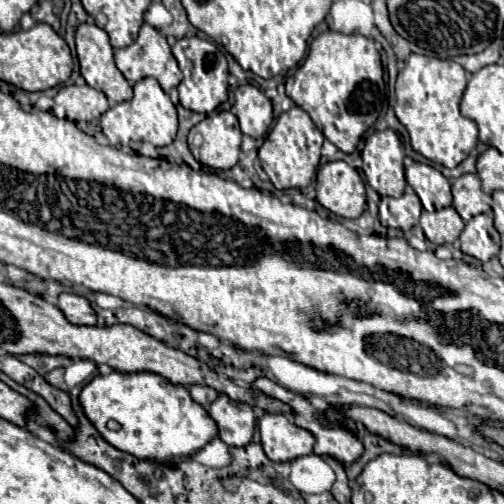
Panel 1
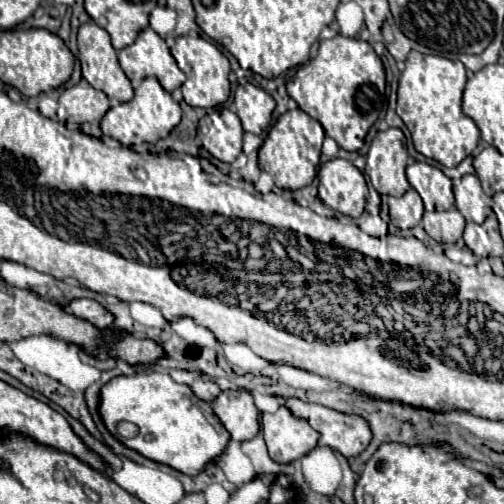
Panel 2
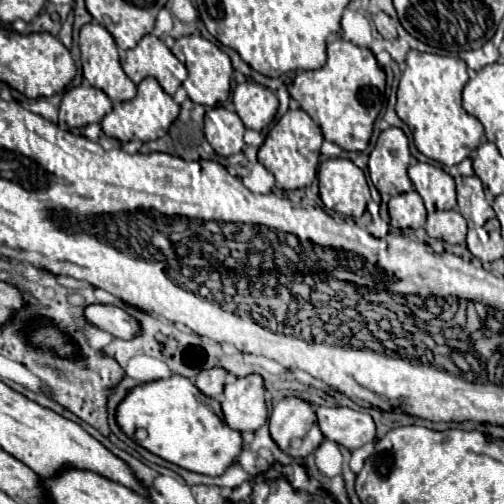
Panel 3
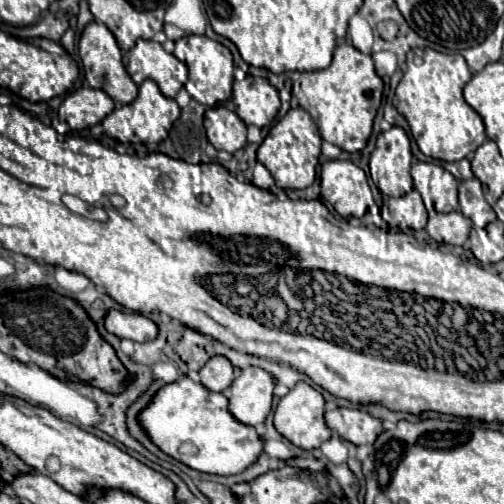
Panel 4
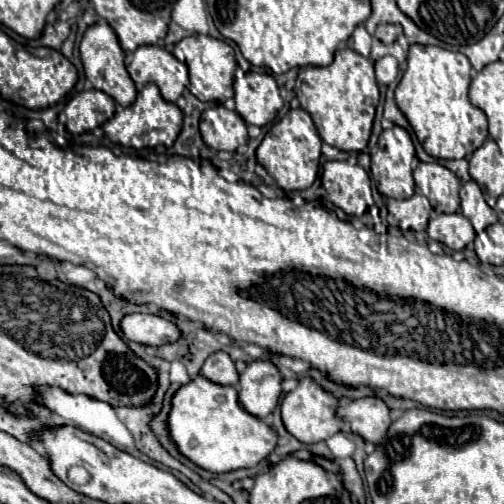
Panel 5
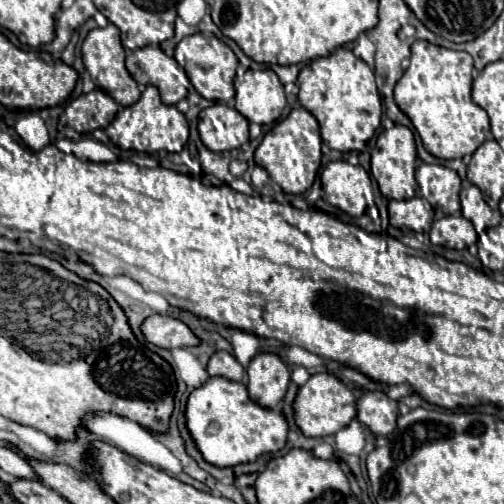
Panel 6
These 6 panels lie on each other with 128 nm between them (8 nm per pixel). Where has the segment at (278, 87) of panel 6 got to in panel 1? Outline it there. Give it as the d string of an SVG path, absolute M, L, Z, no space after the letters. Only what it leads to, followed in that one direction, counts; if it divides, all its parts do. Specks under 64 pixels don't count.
M244 84L236 88L234 94L236 102L236 116L240 120L242 134L252 138L262 138L270 124L272 124L272 104L264 96L262 90L258 90L252 84Z

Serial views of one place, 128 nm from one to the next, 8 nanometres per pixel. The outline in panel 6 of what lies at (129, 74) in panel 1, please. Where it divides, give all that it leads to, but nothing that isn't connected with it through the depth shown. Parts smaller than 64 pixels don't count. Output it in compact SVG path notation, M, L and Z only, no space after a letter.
M144 46L126 57L126 68L142 86L156 86L164 104L176 104L186 98L190 81L178 62L166 56L158 46Z

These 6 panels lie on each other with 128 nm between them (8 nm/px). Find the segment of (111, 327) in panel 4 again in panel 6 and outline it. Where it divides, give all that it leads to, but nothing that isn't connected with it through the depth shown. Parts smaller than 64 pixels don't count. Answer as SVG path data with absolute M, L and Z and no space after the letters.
M150 316L142 324L142 334L148 342L172 350L172 348L190 348L198 346L200 338L178 318L172 316Z

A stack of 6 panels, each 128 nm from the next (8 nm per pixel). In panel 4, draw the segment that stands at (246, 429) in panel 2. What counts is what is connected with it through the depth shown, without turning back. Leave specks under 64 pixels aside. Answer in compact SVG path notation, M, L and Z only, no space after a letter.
M256 366L244 368L228 390L230 412L242 424L262 424L272 410L274 386L276 382L266 370Z

